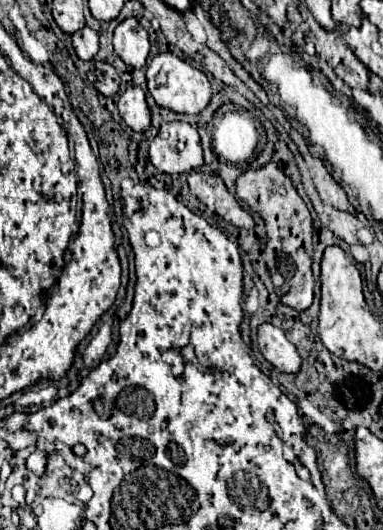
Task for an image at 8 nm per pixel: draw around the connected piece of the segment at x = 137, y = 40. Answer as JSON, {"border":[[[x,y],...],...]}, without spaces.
{"border":[[[125,19],[115,27],[113,33],[115,53],[131,67],[141,69],[149,57],[149,35],[137,19]]]}

